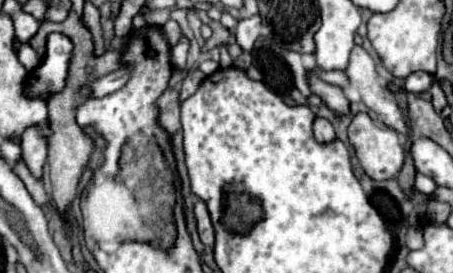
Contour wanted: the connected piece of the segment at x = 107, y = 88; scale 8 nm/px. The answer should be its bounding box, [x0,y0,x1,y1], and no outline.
[90,67,128,97]

